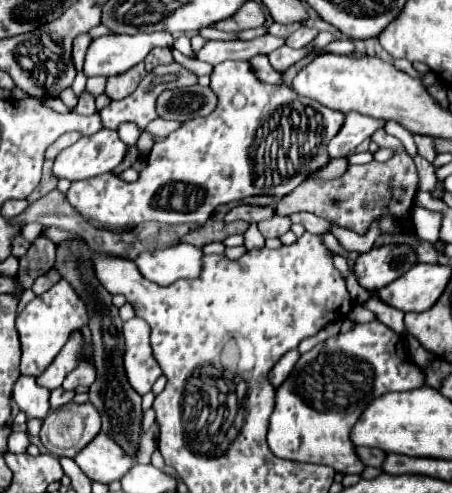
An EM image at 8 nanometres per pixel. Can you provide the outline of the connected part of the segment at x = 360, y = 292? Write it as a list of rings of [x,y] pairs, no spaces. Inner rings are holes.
[[[347,259],[347,263],[350,271],[346,281],[347,289],[349,293],[351,293],[351,297],[353,297],[353,301],[357,301],[357,303],[361,305],[361,303],[365,303],[365,301],[371,297],[371,291],[365,291],[365,289],[359,285],[354,275],[353,260]]]

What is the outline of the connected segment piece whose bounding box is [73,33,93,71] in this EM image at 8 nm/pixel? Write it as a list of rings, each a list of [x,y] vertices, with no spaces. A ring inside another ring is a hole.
[[[85,33],[85,35],[79,35],[75,41],[73,41],[73,61],[75,61],[75,67],[77,71],[83,69],[83,61],[85,61],[85,53],[87,53],[87,47],[91,45],[91,35]]]

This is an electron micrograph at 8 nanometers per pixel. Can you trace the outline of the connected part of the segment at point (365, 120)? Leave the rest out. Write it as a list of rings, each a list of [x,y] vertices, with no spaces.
[[[347,113],[341,131],[333,137],[333,143],[329,143],[329,155],[331,157],[351,155],[359,143],[369,139],[381,127],[385,127],[385,121],[381,119],[373,119],[369,115],[359,113]]]

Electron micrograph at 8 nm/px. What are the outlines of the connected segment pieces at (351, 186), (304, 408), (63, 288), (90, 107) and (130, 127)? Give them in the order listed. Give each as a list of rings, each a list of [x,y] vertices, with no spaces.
[[[383,129],[377,131],[377,135],[371,137],[379,147],[387,147],[395,151],[395,157],[391,157],[385,163],[367,163],[363,165],[350,165],[343,175],[335,179],[319,179],[311,177],[305,179],[299,187],[293,189],[293,193],[281,197],[275,205],[275,215],[293,215],[299,211],[309,211],[315,215],[329,219],[333,225],[351,229],[359,235],[365,235],[369,227],[379,221],[381,217],[391,217],[393,221],[399,221],[401,231],[393,235],[409,235],[413,231],[411,223],[411,209],[415,205],[417,195],[417,169],[413,163],[413,157],[405,151],[403,143],[391,135],[387,135]]]
[[[379,321],[355,325],[351,331],[329,337],[309,353],[301,355],[291,375],[285,379],[281,387],[277,387],[275,407],[267,431],[269,449],[281,459],[327,465],[343,475],[361,473],[365,465],[361,465],[357,455],[353,455],[353,443],[349,443],[349,431],[353,423],[359,419],[361,411],[379,395],[385,395],[389,391],[411,391],[421,385],[423,373],[415,363],[407,359],[401,335],[397,335]]]
[[[61,279],[57,285],[53,285],[47,293],[35,297],[23,313],[17,317],[17,333],[21,341],[21,375],[33,375],[39,377],[55,359],[55,355],[63,349],[69,335],[75,331],[81,331],[89,323],[85,301],[73,291],[65,279]]]
[[[85,89],[81,95],[79,95],[79,103],[77,103],[77,107],[73,109],[75,113],[79,113],[79,115],[93,115],[97,109],[95,109],[95,97]]]
[[[121,123],[117,127],[117,133],[119,133],[119,139],[125,143],[125,145],[135,145],[137,139],[141,137],[143,129],[139,129],[135,123]]]

